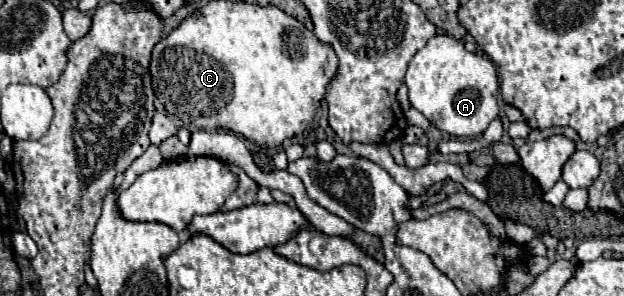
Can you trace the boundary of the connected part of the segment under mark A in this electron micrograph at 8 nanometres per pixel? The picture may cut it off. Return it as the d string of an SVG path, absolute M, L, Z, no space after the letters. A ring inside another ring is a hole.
M436 34L410 60L406 72L410 106L452 136L474 138L482 134L498 116L498 76L488 56L472 54L462 42L446 34Z

